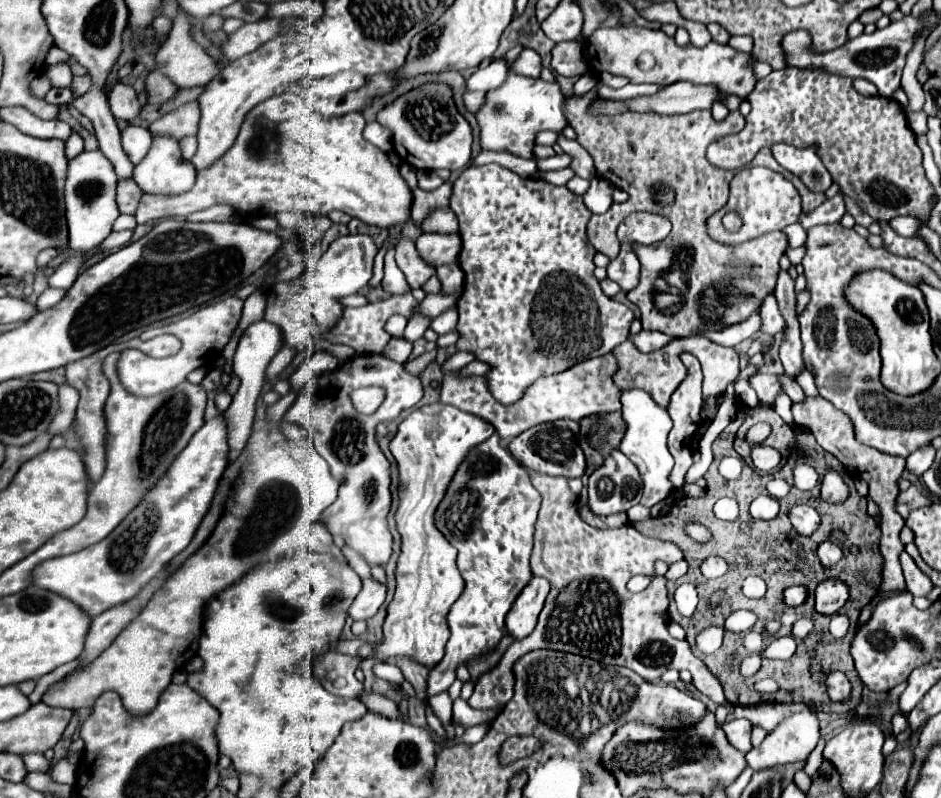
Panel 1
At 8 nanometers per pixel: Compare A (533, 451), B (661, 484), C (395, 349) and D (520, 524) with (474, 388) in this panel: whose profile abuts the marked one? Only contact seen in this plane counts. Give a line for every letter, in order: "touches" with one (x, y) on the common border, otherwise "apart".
A: touches (542, 423)
B: touches (620, 401)
C: apart
D: touches (499, 439)

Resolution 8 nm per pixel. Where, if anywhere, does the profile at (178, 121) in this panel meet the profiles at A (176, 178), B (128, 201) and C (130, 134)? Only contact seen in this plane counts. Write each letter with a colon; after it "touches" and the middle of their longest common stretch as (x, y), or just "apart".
A: touches (167, 136)
B: apart
C: touches (150, 131)

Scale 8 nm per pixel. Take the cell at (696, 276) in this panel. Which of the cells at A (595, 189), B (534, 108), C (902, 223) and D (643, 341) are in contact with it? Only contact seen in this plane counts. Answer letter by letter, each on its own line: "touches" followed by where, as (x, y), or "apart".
A: touches (605, 180)
B: touches (565, 111)
C: apart
D: touches (659, 331)

